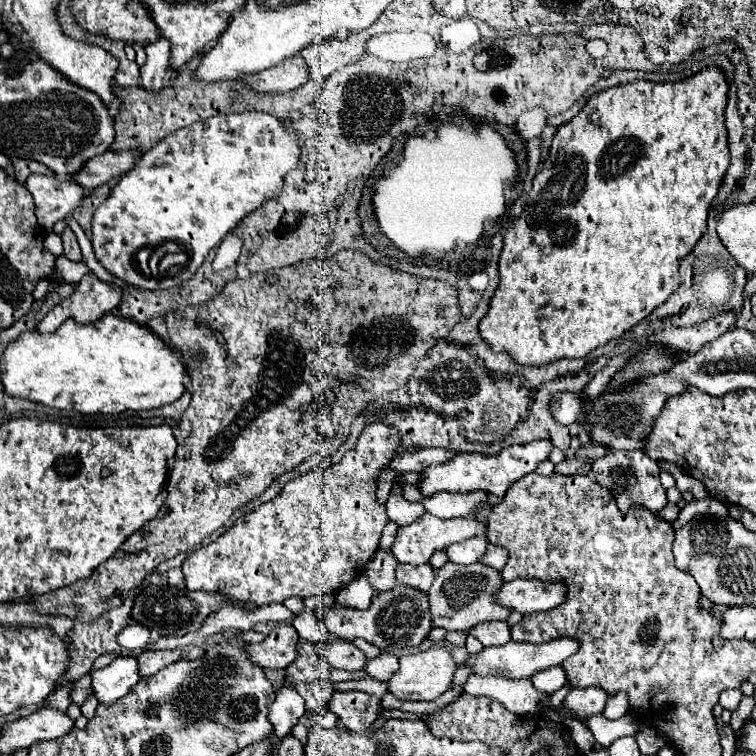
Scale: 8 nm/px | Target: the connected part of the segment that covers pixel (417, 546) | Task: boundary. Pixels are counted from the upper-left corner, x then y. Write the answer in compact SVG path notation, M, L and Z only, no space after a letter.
M425 513L423 517L419 517L417 521L413 521L411 525L405 525L405 527L399 527L397 531L397 537L391 545L391 553L397 557L399 563L411 563L411 565L423 565L431 559L431 555L439 549L447 549L451 543L459 543L459 541L465 541L465 539L471 539L479 533L485 531L485 525L471 519L471 517L465 517L465 519L439 519L439 517L433 517L429 513Z

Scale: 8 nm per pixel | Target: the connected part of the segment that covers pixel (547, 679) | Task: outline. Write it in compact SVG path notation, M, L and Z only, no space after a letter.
M549 667L543 671L537 671L533 677L533 687L541 693L553 693L557 689L561 689L567 681L563 679L563 669L561 667Z

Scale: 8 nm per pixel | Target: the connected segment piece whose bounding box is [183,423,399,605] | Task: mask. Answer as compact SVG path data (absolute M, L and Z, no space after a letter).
M373 423L373 425L367 425L365 427L365 431L361 433L361 437L359 437L359 441L357 441L357 445L339 461L339 463L335 463L333 467L329 467L329 469L325 469L325 471L321 471L321 473L317 473L317 471L309 471L309 473L303 473L303 475L299 475L299 477L295 477L295 481L291 483L287 483L281 491L279 491L279 495L275 497L275 499L271 499L271 501L267 501L267 503L263 503L261 507L257 507L255 511L251 511L251 513L247 513L247 515L243 515L243 521L241 519L237 519L237 523L225 533L225 535L221 535L219 539L215 539L213 543L209 543L209 545L205 545L205 547L201 547L201 549L197 549L197 551L193 551L187 559L185 559L185 563L183 563L183 573L185 573L185 581L187 581L187 589L191 589L191 591L215 591L215 593L223 593L223 595L227 595L229 599L233 599L235 603L253 603L253 605L269 605L269 603L283 603L287 597L301 597L304 599L305 604L305 597L309 597L309 595L323 595L323 593L337 593L339 589L343 589L347 583L351 583L353 579L357 579L359 577L359 573L361 573L361 569L367 565L367 561L375 555L375 551L377 551L377 547L379 547L379 539L381 539L381 531L383 531L383 527L385 527L385 523L389 521L387 519L387 515L385 515L385 505L381 505L377 499L375 499L375 483L371 483L371 475L375 475L375 471L381 471L391 459L393 459L393 449L397 449L399 447L399 433L393 429L393 427L387 427L387 425L383 425L383 423Z

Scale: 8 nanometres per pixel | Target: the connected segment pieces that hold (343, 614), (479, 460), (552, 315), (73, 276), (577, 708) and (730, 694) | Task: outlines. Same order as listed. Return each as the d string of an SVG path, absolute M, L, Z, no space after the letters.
M397 585L393 591L387 593L379 593L377 597L373 597L371 607L361 611L361 609L351 609L351 607L337 607L337 605L329 605L329 607L319 607L317 609L319 619L323 621L323 625L327 627L327 631L335 637L353 641L357 637L363 637L365 641L373 643L379 649L387 649L387 647L417 647L429 633L431 629L431 615L429 615L429 607L427 607L427 595L405 587L405 585Z
M531 441L527 445L507 447L499 455L491 455L491 457L487 457L487 455L455 455L447 463L429 465L421 473L421 481L417 483L417 487L423 497L431 497L433 493L439 493L439 491L471 493L471 491L479 491L479 489L489 495L503 497L517 479L521 479L527 473L533 473L535 467L547 459L551 449L553 449L553 445L547 441Z
M709 65L683 81L631 81L625 85L603 89L587 101L577 117L559 127L551 143L551 153L533 179L533 189L523 213L505 233L505 245L499 259L501 283L493 295L489 313L483 317L479 327L483 339L491 345L493 351L507 351L521 365L543 365L561 357L585 357L589 351L621 337L625 331L643 321L655 307L669 299L669 295L679 287L679 263L693 251L695 243L707 229L709 207L729 169L731 155L727 147L725 127L727 93L729 83L723 69L717 65Z
M57 257L57 273L63 277L65 283L77 285L85 275L91 273L91 269L85 263L73 263L67 257Z
M599 687L571 689L563 699L563 707L577 719L587 719L589 715L601 713L605 707L605 701L607 701L607 695L603 695Z
M729 689L729 691L723 691L723 695L719 697L719 703L724 709L735 711L739 707L741 699L743 699L743 693L739 689Z

